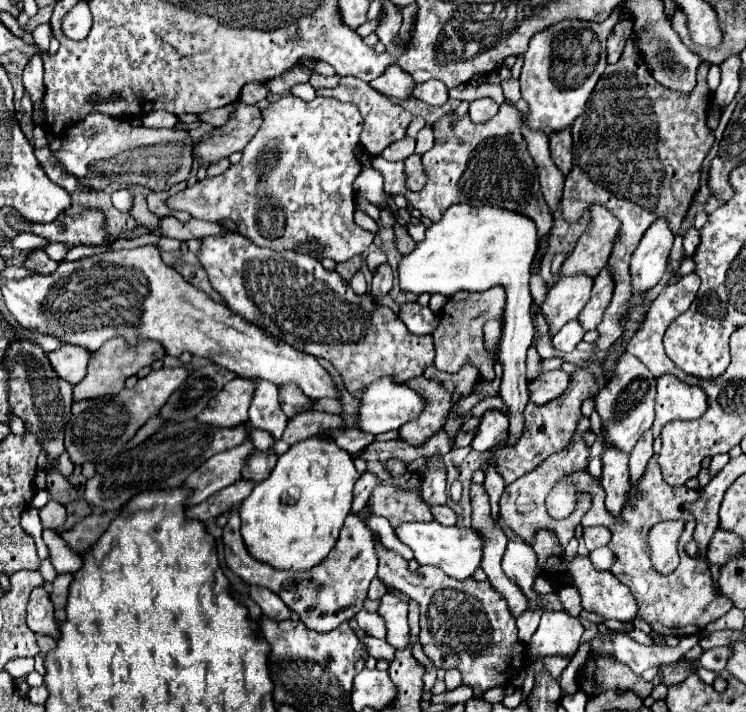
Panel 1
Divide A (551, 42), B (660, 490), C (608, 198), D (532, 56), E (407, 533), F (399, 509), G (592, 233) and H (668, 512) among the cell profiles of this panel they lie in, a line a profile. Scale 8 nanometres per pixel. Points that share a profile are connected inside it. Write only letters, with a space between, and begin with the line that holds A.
A D
B H
C
E
F
G

